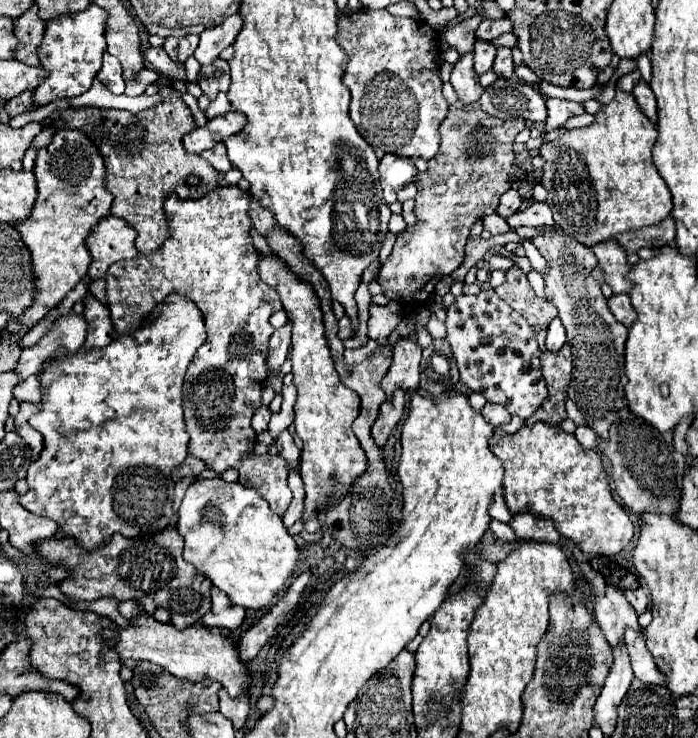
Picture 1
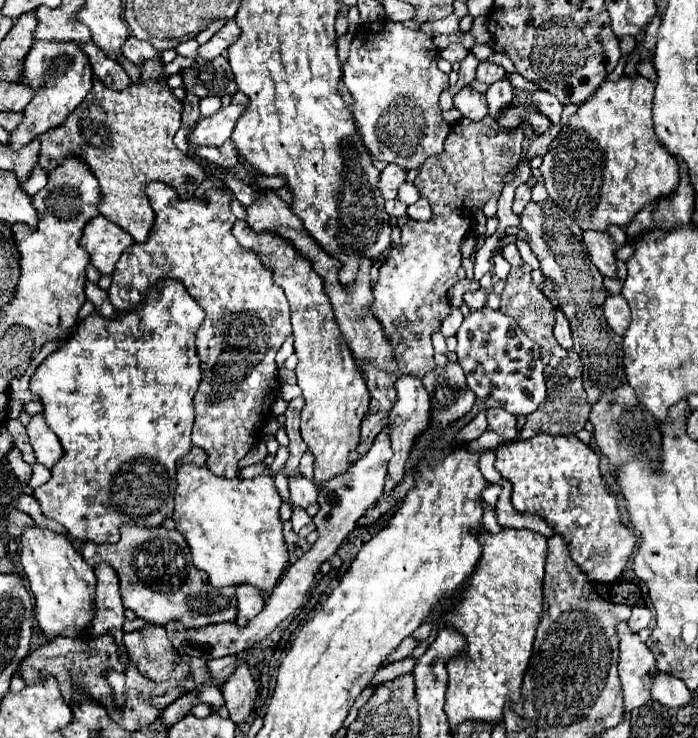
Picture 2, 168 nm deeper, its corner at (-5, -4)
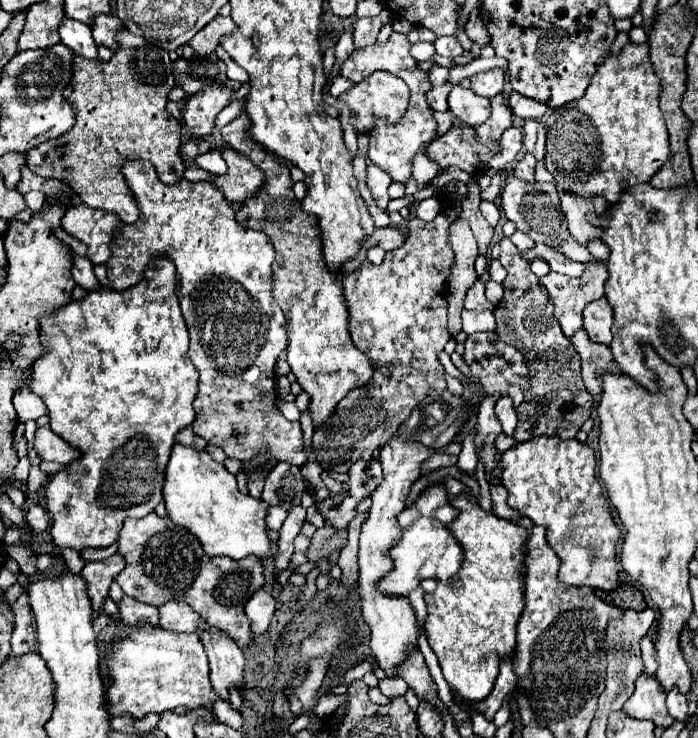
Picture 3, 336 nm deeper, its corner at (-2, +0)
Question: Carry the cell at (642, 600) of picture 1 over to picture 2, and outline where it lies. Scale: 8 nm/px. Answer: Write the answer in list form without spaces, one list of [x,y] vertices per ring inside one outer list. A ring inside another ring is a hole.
[[[632,607],[632,617],[628,621],[628,625],[632,627],[632,633],[638,633],[640,629],[648,627],[650,621],[652,621],[652,615],[648,607]]]

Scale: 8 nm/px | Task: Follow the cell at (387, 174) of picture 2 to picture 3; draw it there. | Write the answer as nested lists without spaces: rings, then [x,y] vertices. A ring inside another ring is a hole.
[[[373,163],[367,169],[367,187],[373,193],[375,203],[385,209],[389,203],[389,195],[387,195],[387,187],[391,185],[391,175],[387,171],[383,171],[381,167],[375,167]]]

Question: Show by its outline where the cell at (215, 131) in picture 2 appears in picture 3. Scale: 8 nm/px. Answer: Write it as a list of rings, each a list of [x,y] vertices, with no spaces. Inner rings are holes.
[[[209,87],[209,91],[201,91],[201,95],[189,95],[187,105],[183,109],[183,123],[193,137],[207,137],[215,129],[215,119],[219,111],[223,111],[231,97],[233,89],[227,87]]]

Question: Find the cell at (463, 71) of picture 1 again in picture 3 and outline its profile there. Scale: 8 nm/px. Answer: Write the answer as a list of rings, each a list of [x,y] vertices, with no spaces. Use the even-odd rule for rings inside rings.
[[[455,85],[449,93],[449,109],[451,113],[471,127],[481,125],[489,117],[489,99],[473,93],[473,89],[465,89],[461,85]]]

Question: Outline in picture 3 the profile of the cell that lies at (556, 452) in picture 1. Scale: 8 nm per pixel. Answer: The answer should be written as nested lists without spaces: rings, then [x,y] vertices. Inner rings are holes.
[[[539,435],[539,437],[533,437],[533,439],[525,441],[525,443],[517,443],[509,451],[501,453],[499,463],[501,463],[501,483],[509,489],[509,499],[507,499],[509,507],[513,507],[521,515],[529,517],[535,525],[547,527],[547,541],[561,559],[559,579],[563,583],[567,583],[567,585],[589,585],[589,587],[595,587],[595,589],[611,591],[611,593],[605,593],[603,599],[607,599],[609,603],[613,603],[621,609],[631,609],[631,607],[641,609],[641,607],[645,607],[645,601],[643,601],[643,597],[637,589],[633,589],[627,583],[619,585],[617,541],[621,537],[621,531],[611,517],[609,499],[605,497],[605,489],[601,487],[601,483],[595,475],[595,453],[589,445],[579,443],[577,439],[561,441],[559,437]]]

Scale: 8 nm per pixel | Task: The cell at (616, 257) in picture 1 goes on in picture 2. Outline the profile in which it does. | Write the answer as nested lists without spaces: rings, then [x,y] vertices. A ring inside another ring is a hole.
[[[606,227],[606,231],[584,231],[584,243],[588,247],[590,261],[598,267],[602,275],[616,277],[614,251],[626,243],[626,233],[622,227]]]

